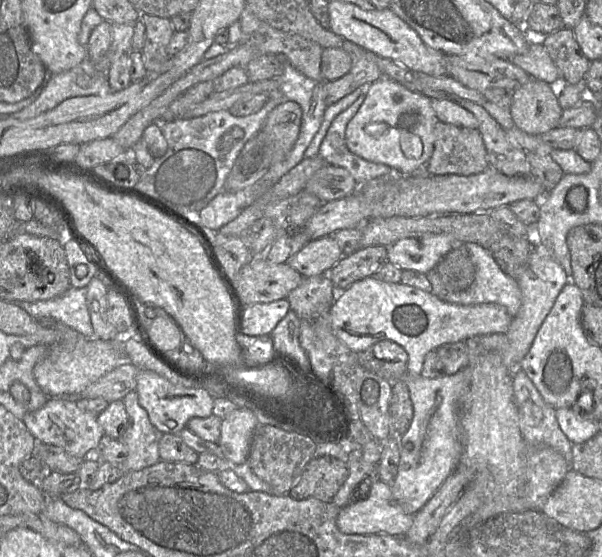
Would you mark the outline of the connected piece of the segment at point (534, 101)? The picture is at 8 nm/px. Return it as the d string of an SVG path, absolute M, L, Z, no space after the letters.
M530 78L512 93L512 120L527 134L538 136L558 127L562 111L551 85L545 81Z

